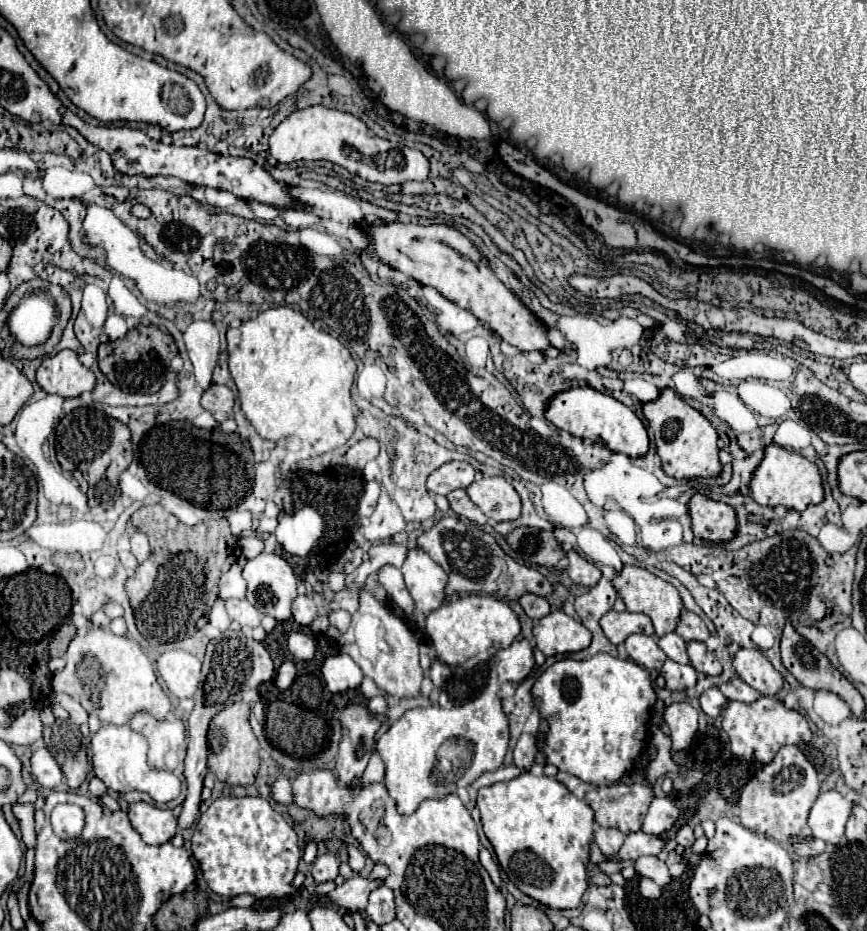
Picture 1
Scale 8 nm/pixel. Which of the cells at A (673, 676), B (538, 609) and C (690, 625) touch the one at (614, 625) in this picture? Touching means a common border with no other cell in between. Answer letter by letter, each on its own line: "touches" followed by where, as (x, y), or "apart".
A: apart
B: apart
C: apart

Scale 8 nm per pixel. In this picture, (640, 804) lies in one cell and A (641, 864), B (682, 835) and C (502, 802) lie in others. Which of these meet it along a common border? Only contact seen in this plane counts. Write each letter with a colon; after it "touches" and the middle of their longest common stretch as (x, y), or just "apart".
A: apart
B: apart
C: touches (578, 798)

